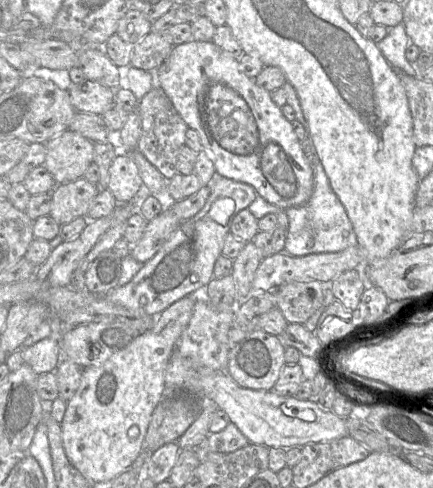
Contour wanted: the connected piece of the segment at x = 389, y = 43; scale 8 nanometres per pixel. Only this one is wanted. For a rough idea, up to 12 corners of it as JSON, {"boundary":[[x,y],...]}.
{"boundary":[[403,23],[389,28],[377,47],[400,74],[416,76],[405,56]]}

